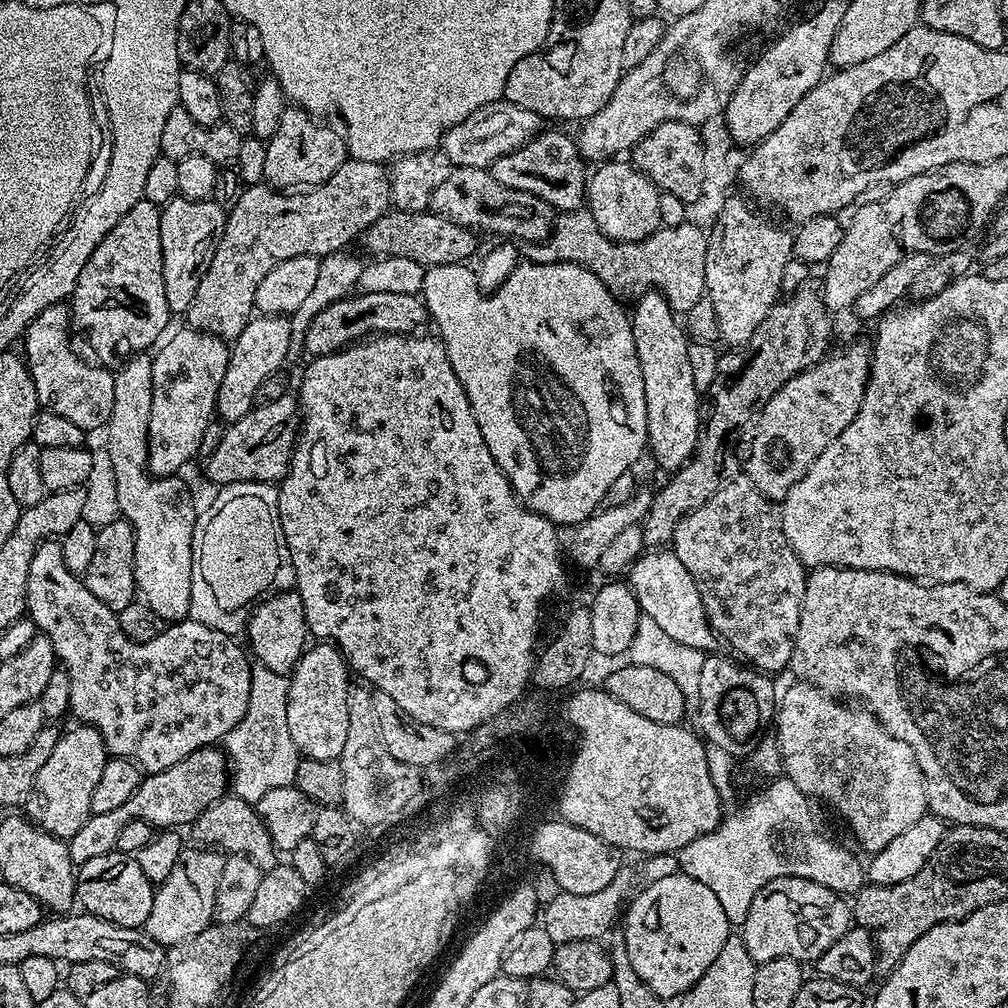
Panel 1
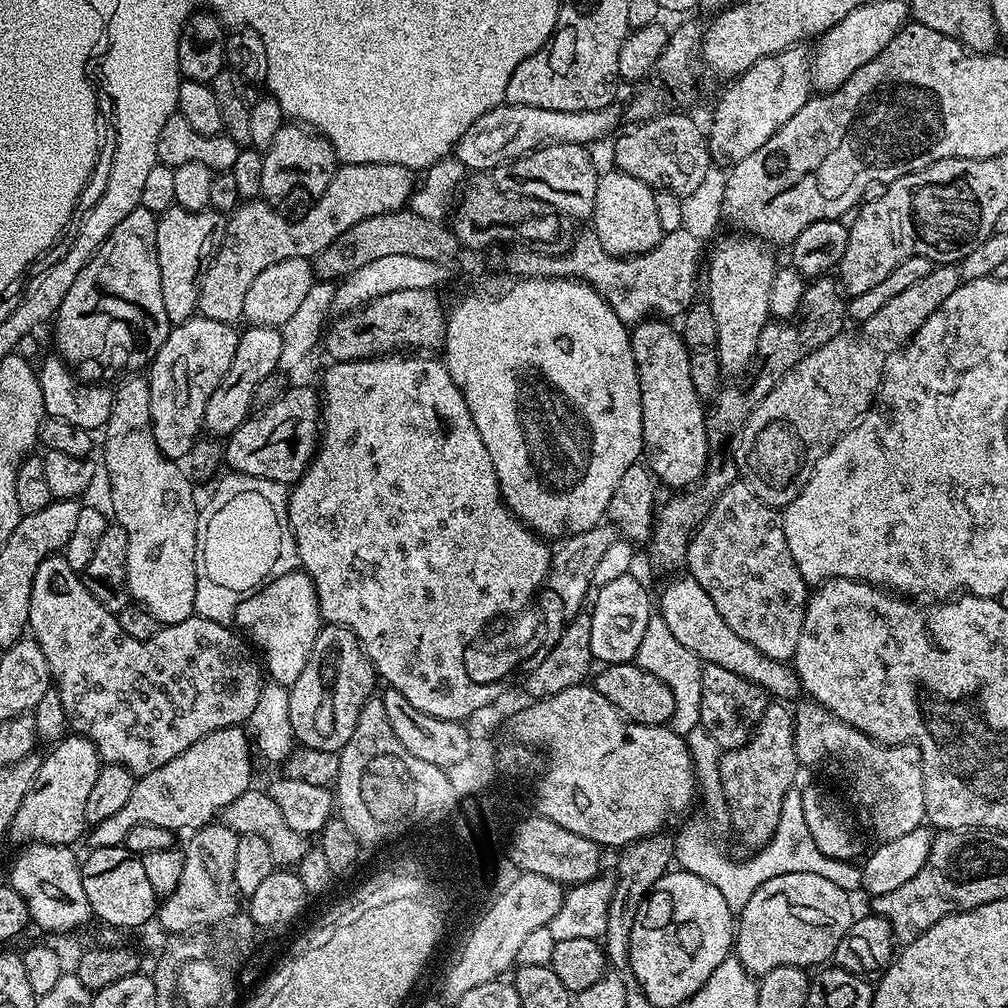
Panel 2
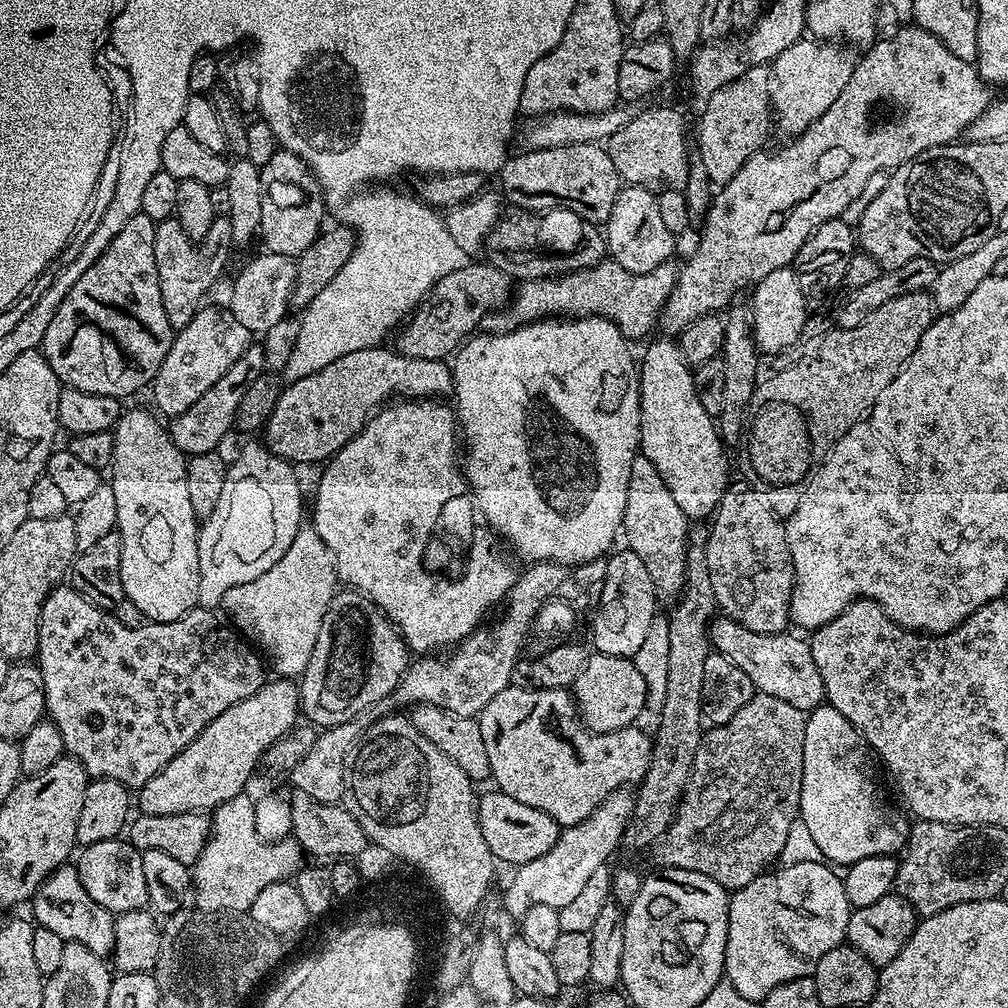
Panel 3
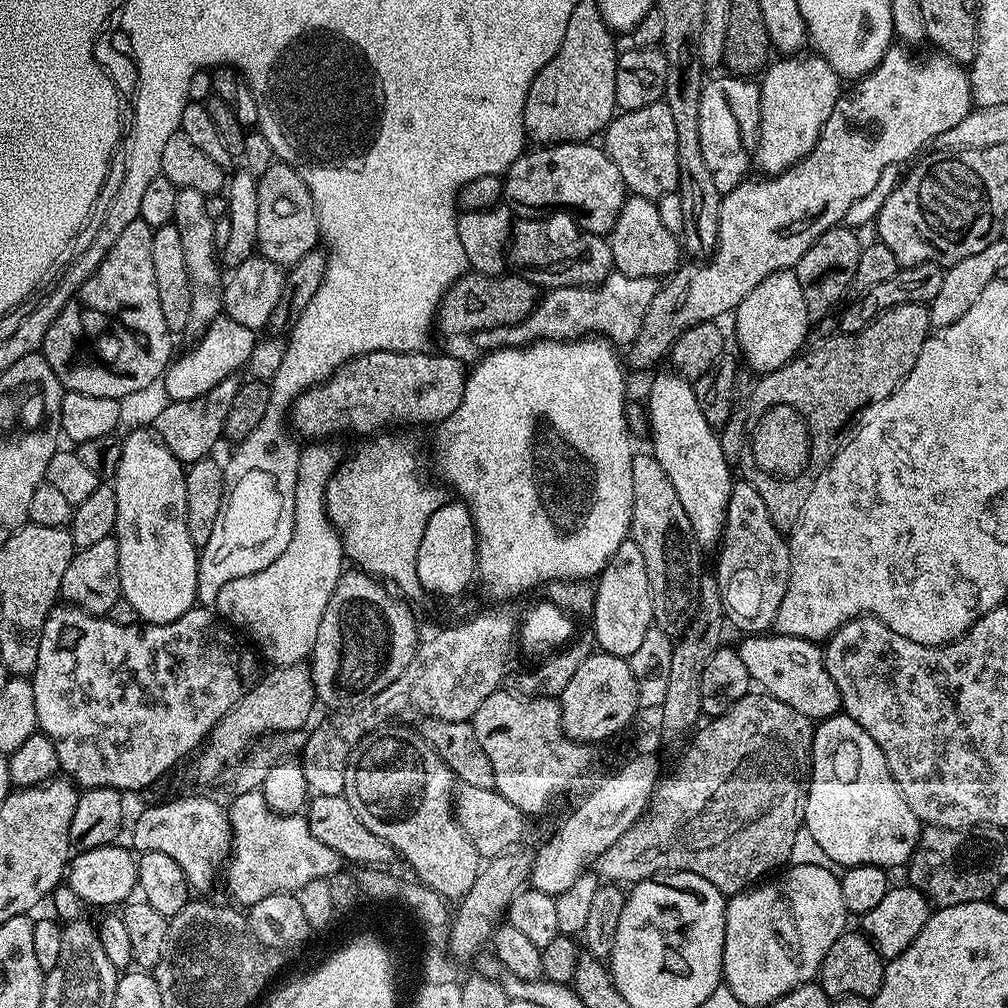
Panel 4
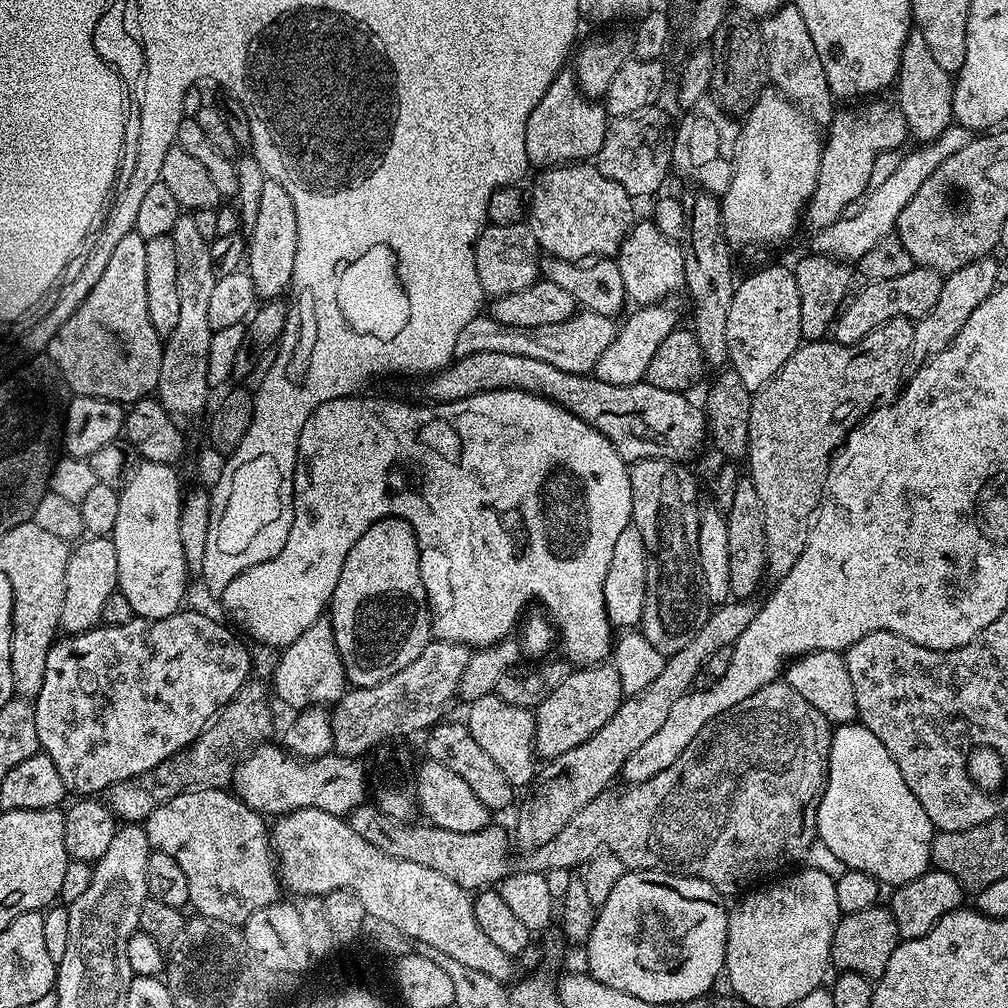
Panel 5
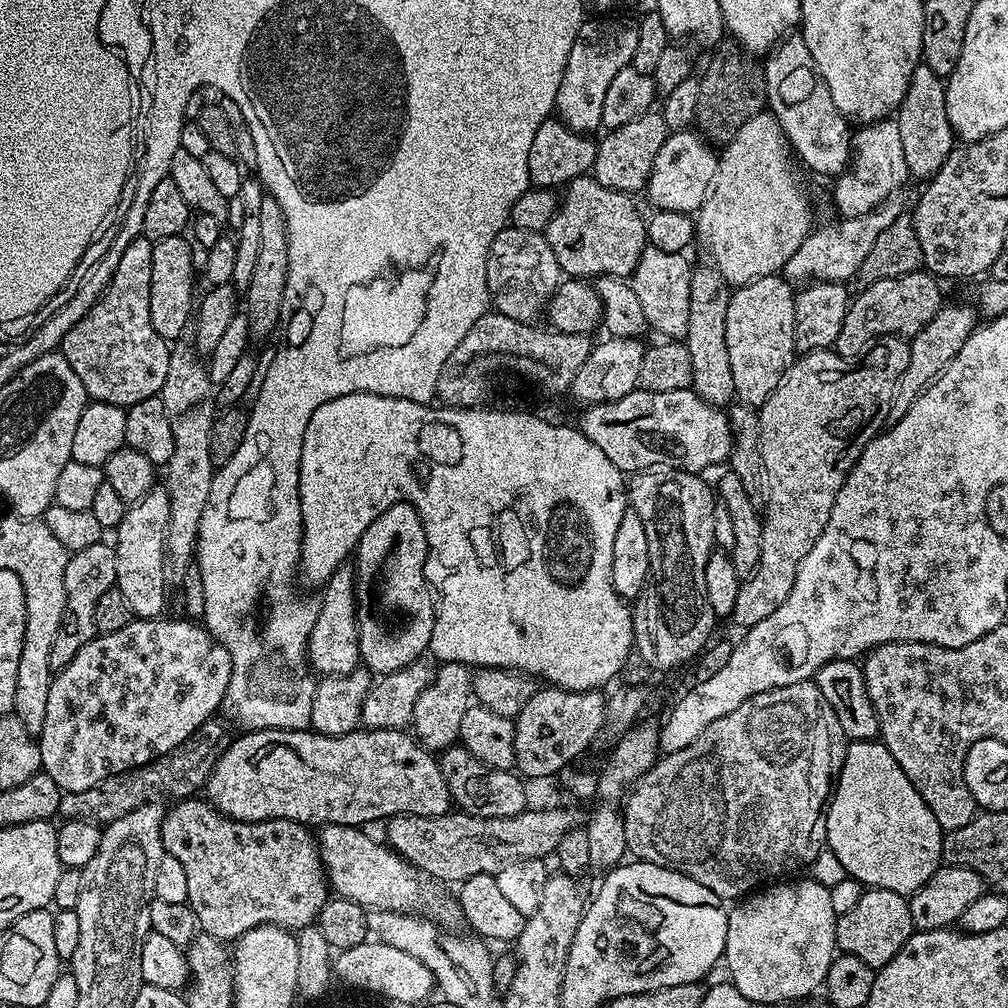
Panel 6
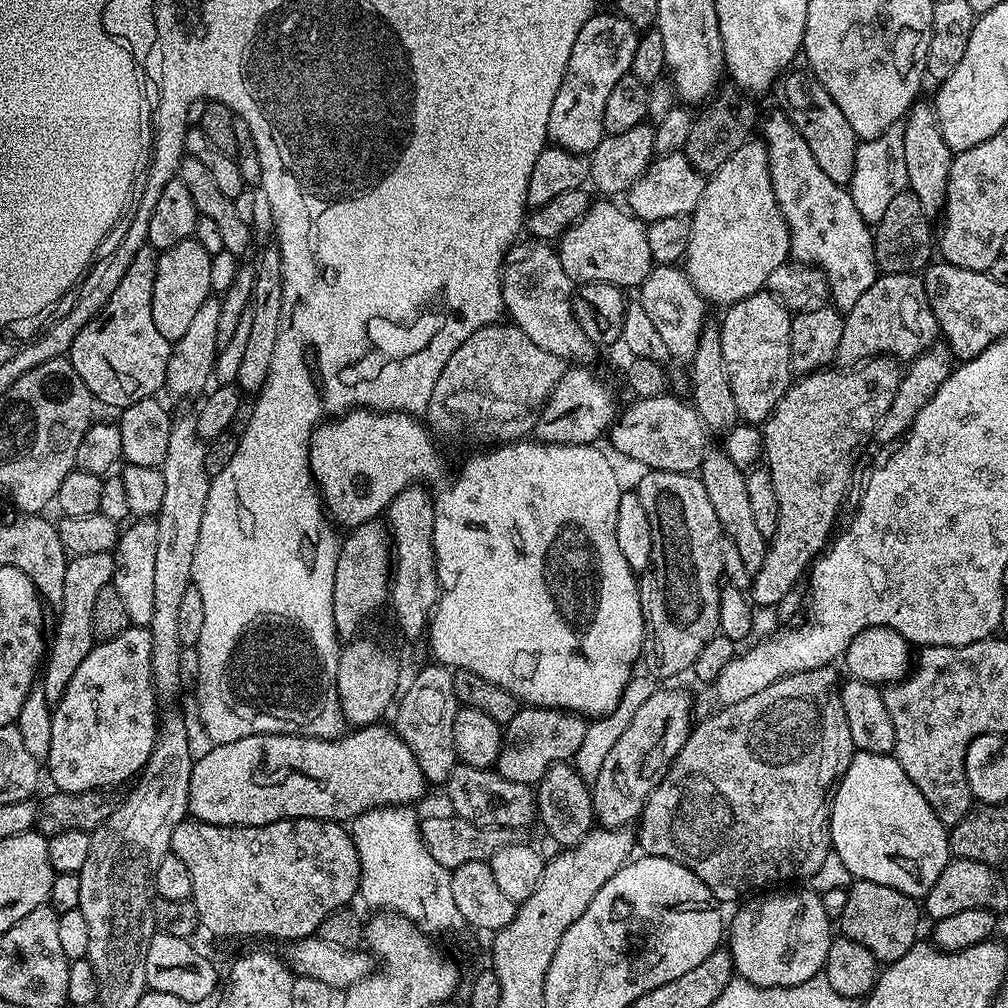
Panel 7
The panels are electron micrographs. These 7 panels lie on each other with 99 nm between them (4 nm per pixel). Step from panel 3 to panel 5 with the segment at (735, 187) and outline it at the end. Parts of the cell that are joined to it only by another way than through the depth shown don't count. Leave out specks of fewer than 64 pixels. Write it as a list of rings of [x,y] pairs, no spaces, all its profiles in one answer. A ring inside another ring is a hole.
[[[868,98],[853,103],[856,104],[853,108],[844,108],[841,112],[839,109],[833,115],[832,123],[827,125],[816,189],[806,205],[806,220],[813,224],[813,229],[822,229],[845,215],[846,210],[869,191],[875,159],[883,152],[899,149],[899,144],[909,139],[907,118],[900,106],[891,99],[880,99],[884,98]],[[667,303],[646,304],[637,307],[636,312],[627,313],[628,321],[619,325],[616,333],[616,340],[602,350],[602,358],[598,358],[594,369],[595,379],[613,384],[614,386],[626,386],[627,384],[639,384],[648,375],[650,358],[658,351],[658,346],[666,339],[666,334],[676,331],[678,321],[676,312],[672,308],[667,308]]]

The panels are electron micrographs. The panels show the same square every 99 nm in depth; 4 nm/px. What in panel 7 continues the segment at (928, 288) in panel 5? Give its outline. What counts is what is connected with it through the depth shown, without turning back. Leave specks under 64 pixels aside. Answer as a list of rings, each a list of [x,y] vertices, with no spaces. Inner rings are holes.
[[[913,273],[880,274],[874,286],[870,286],[844,316],[835,363],[847,370],[881,354],[891,354],[900,362],[911,362],[937,340],[938,325],[926,298],[923,279]]]

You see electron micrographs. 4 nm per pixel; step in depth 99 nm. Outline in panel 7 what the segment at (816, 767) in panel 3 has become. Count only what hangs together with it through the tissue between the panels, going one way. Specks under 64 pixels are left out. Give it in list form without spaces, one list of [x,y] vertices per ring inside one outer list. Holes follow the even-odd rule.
[[[857,751],[831,797],[832,816],[828,819],[830,848],[838,854],[838,858],[842,858],[842,862],[846,862],[846,870],[850,870],[853,878],[882,882],[882,886],[890,886],[913,898],[924,897],[930,886],[938,882],[950,859],[949,829],[940,821],[938,814],[930,810],[930,802],[922,798],[922,790],[906,778],[906,770],[902,770],[895,755]]]

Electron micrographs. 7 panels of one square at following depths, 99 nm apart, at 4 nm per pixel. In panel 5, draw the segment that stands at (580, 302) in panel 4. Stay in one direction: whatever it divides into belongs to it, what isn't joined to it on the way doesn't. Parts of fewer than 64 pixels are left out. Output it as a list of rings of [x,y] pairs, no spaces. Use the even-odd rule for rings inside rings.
[[[589,310],[577,311],[562,322],[543,324],[537,328],[506,326],[493,320],[491,315],[481,314],[462,326],[462,334],[458,334],[456,343],[456,356],[479,352],[509,352],[550,362],[550,366],[558,366],[558,370],[563,372],[588,374],[595,369],[598,358],[602,358],[602,350],[606,350],[606,346],[616,340],[617,331],[618,324],[613,317]]]

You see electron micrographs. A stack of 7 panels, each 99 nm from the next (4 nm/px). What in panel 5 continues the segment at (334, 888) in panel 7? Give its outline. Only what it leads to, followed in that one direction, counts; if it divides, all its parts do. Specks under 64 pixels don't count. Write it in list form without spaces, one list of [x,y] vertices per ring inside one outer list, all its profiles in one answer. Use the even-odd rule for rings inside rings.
[[[211,788],[210,790],[194,790],[193,792],[187,792],[186,794],[178,794],[178,798],[170,798],[170,802],[162,802],[162,806],[158,806],[156,809],[154,809],[153,812],[148,816],[147,820],[143,821],[142,827],[144,833],[146,834],[146,838],[148,839],[149,849],[161,852],[162,854],[170,854],[170,858],[174,858],[174,862],[178,862],[178,866],[182,866],[182,871],[186,873],[186,882],[190,885],[190,898],[188,899],[188,904],[191,905],[191,907],[196,907],[195,911],[199,913],[199,915],[205,916],[206,918],[214,918],[218,922],[226,922],[227,924],[243,926],[250,918],[250,914],[254,914],[258,910],[262,910],[262,906],[270,906],[271,904],[277,903],[279,896],[276,895],[278,895],[279,892],[282,892],[281,885],[278,883],[278,868],[274,863],[274,852],[270,847],[270,828],[267,823],[264,825],[263,820],[265,819],[261,816],[260,812],[251,808],[249,804],[245,804],[239,796],[233,794],[231,791],[223,788]]]

